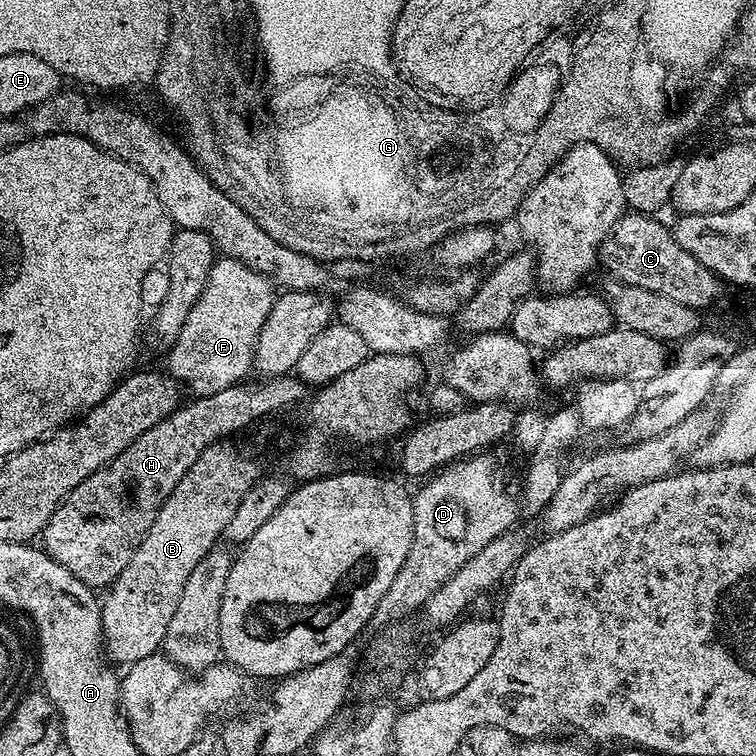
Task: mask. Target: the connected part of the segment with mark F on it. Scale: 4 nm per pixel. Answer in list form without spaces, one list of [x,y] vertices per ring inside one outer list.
[[[220,256],[212,264],[210,278],[198,302],[194,302],[194,310],[186,314],[186,322],[182,322],[182,330],[178,330],[178,338],[172,347],[167,349],[167,371],[174,379],[179,380],[181,385],[188,387],[189,384],[192,387],[193,397],[218,394],[218,390],[226,390],[226,386],[247,381],[254,368],[258,334],[262,334],[262,326],[272,310],[277,295],[277,289],[267,276],[234,258]]]

